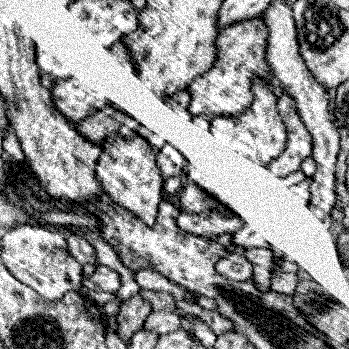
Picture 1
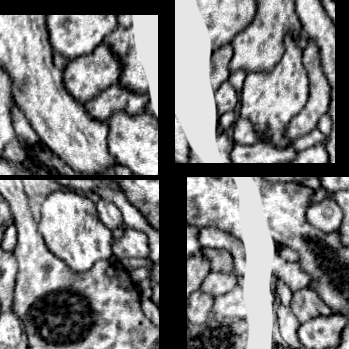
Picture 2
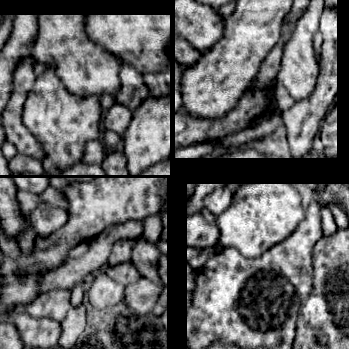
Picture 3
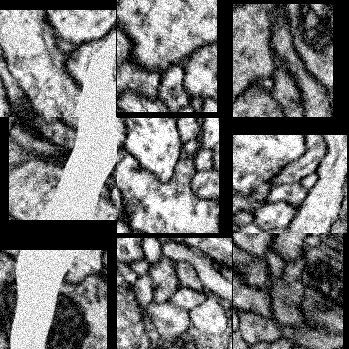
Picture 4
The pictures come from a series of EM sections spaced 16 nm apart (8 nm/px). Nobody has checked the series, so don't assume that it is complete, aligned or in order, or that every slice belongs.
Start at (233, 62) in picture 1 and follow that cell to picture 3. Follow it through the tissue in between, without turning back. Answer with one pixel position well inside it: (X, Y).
(85, 69)

